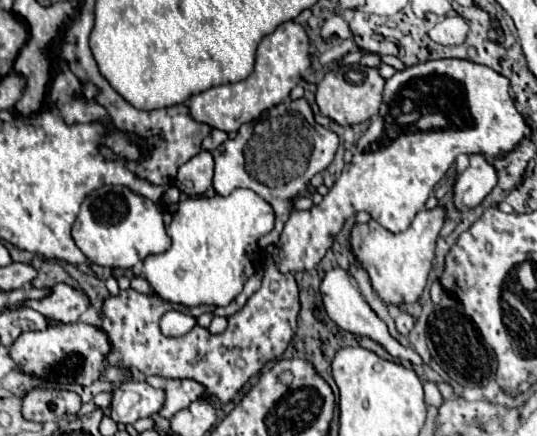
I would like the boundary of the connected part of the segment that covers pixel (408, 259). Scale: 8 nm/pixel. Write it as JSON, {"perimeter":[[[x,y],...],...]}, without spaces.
{"perimeter":[[[437,205],[435,209],[423,209],[415,215],[413,223],[403,233],[391,233],[385,227],[381,227],[375,219],[371,219],[369,223],[353,225],[351,251],[367,271],[373,289],[385,303],[401,305],[419,299],[419,295],[427,285],[429,271],[433,267],[431,261],[435,259],[435,241],[445,223],[445,215],[447,211],[441,205]]]}

